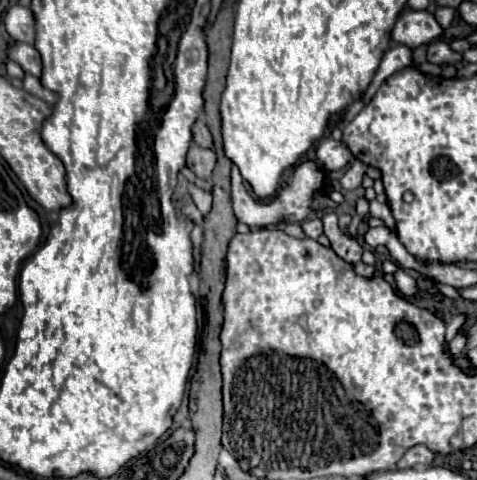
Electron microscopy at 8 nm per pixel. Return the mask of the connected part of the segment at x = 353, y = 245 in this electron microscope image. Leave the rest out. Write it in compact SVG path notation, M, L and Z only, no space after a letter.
M327 213L323 217L323 225L325 225L325 235L331 241L331 249L345 261L349 263L359 263L361 255L363 255L363 247L359 245L357 239L349 237L345 231L339 229L337 223L337 215L335 213Z

